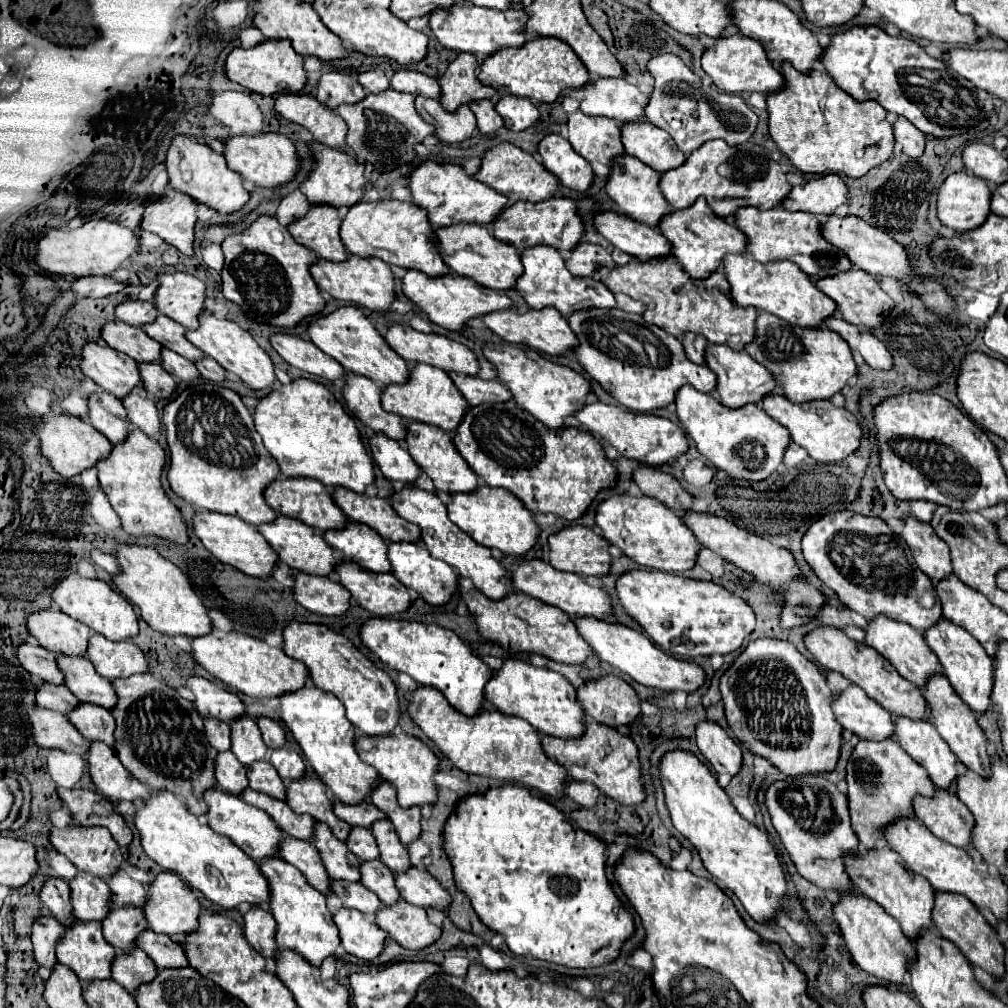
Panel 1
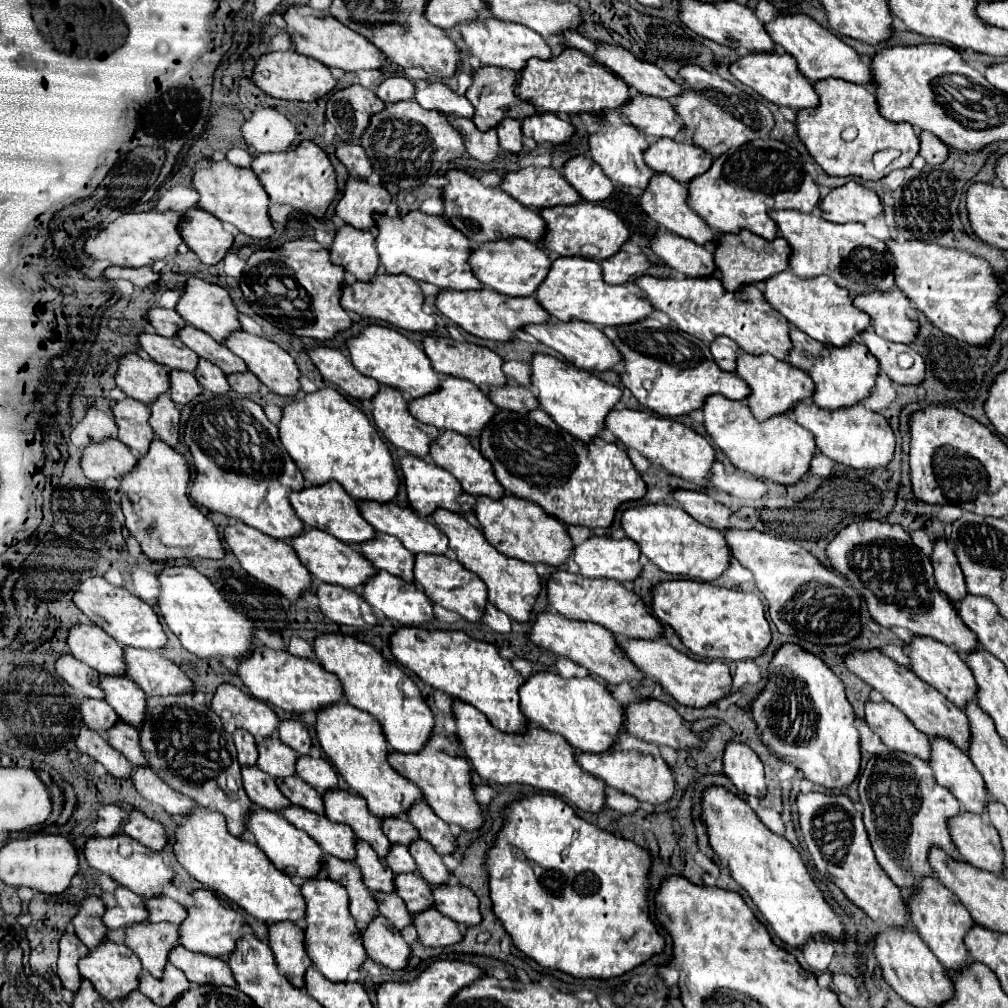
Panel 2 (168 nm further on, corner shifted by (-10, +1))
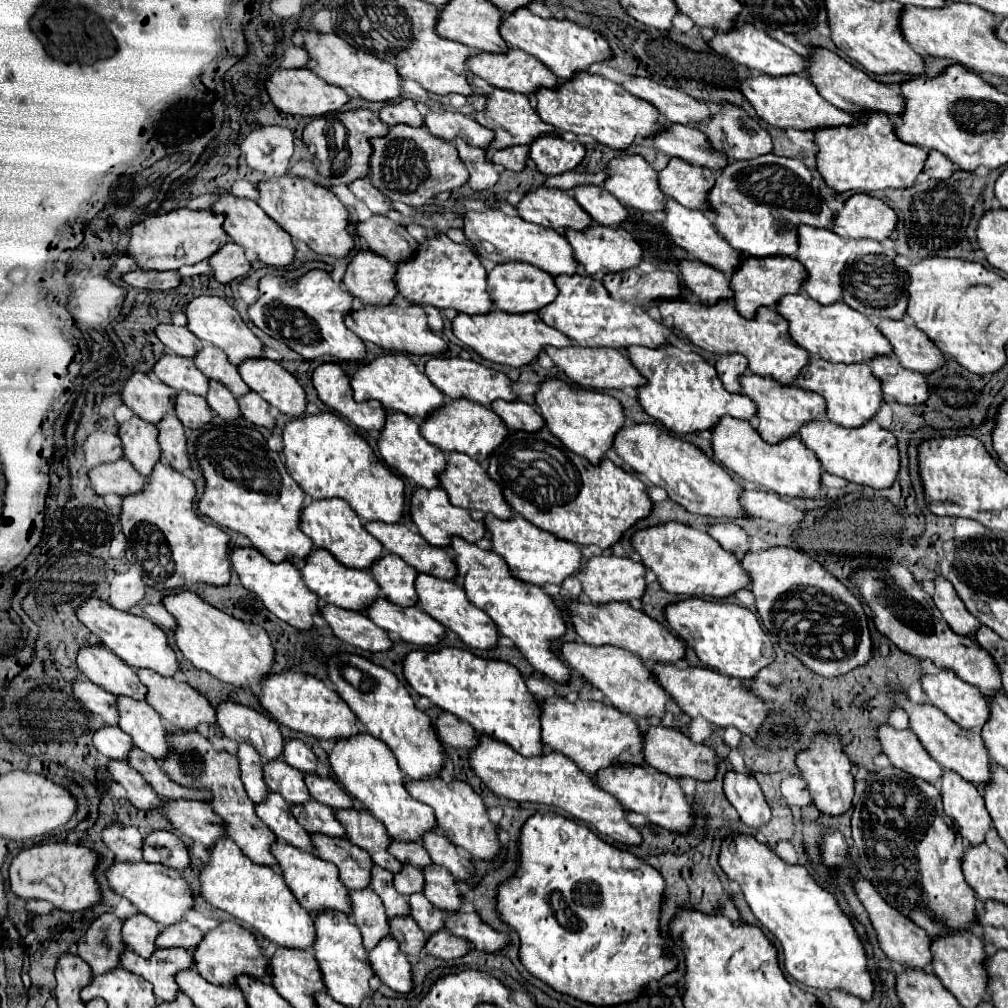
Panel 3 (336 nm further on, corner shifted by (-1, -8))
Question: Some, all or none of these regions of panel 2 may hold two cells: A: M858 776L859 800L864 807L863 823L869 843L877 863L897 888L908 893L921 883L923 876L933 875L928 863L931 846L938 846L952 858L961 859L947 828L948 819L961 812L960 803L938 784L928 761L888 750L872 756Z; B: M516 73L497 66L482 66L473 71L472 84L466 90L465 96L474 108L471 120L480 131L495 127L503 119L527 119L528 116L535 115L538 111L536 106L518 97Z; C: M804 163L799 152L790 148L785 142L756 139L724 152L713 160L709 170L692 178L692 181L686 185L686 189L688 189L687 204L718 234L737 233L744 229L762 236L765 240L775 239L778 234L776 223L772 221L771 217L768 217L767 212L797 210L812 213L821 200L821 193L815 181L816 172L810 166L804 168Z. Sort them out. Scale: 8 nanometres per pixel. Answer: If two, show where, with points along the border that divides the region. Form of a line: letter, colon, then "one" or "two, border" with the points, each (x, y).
A: one
B: one
C: one

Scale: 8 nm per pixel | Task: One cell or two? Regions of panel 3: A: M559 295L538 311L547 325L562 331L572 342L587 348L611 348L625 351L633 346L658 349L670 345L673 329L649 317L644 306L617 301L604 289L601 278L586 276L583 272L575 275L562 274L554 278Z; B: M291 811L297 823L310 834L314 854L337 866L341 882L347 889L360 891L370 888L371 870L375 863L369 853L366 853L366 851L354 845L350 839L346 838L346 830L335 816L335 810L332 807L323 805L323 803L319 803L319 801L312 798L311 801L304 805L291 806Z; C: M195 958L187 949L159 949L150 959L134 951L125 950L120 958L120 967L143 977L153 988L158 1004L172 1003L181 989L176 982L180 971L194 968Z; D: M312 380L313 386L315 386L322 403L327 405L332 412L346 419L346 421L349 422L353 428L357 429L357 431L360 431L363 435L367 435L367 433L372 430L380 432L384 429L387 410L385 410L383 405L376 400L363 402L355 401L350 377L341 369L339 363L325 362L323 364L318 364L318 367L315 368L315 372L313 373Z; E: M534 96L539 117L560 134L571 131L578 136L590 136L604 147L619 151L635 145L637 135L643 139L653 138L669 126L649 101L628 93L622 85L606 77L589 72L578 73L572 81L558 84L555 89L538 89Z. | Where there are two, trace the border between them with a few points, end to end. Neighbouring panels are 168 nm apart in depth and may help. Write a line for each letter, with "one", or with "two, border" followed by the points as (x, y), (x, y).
A: one
B: two, border (310, 834), (319, 832), (329, 836), (345, 838)
C: one
D: one
E: one

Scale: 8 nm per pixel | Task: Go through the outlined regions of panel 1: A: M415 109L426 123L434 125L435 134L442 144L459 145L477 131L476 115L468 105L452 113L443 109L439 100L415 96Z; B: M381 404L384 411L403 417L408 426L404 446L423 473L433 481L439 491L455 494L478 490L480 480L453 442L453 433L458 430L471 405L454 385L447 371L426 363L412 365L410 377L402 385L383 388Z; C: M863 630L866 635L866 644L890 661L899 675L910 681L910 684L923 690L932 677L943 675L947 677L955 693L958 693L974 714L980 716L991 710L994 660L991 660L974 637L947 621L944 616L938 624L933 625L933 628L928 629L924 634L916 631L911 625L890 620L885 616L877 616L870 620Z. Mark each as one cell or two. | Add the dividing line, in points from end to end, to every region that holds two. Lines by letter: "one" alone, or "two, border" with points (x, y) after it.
A: one
B: two, border (406, 422), (412, 420), (428, 422), (452, 433)
C: two, border (923, 634), (923, 639), (937, 656), (943, 674)

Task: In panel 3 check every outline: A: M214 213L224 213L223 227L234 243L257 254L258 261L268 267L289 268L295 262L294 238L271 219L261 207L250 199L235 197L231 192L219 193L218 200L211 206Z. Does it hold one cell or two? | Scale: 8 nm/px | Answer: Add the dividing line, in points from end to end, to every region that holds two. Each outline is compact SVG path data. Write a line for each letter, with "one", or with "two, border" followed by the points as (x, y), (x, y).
A: one

